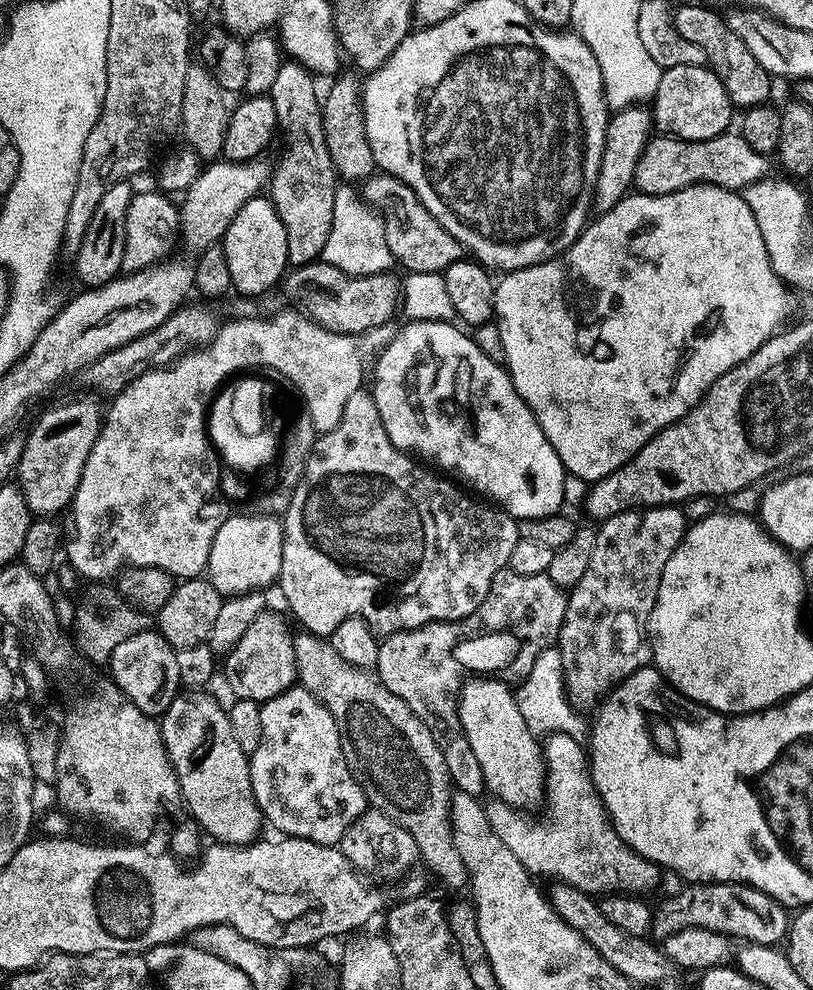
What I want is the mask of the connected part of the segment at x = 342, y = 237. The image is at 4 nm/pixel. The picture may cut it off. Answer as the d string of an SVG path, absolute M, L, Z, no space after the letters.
M342 184L336 189L334 219L331 222L330 237L323 248L323 263L334 265L348 276L373 276L374 273L389 271L394 261L390 248L385 245L384 222L379 213L353 188L353 185Z

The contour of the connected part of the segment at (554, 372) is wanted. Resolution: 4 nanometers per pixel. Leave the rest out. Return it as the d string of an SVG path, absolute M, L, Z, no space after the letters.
M695 184L670 194L624 196L622 202L614 206L614 210L596 216L580 233L580 238L561 255L519 272L503 273L496 284L494 316L500 325L507 374L534 414L538 426L542 426L542 434L546 434L550 446L556 448L565 473L578 474L585 482L595 482L603 478L604 473L618 470L663 425L672 424L687 409L695 406L708 393L710 386L722 378L722 374L750 358L750 354L777 335L781 327L779 324L788 316L787 291L789 289L784 281L779 280L770 266L766 242L762 242L758 222L754 222L754 214L750 214L750 206L746 206L743 195L731 188Z

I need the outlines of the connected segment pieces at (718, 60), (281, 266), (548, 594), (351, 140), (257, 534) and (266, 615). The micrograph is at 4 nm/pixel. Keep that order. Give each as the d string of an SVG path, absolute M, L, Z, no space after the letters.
M684 4L675 9L672 21L682 38L690 38L694 46L702 46L707 67L720 79L733 106L747 110L769 103L768 95L772 92L773 77L759 65L758 59L754 58L746 48L746 43L730 28L723 15L700 4Z
M264 194L246 202L246 206L242 206L238 214L234 214L234 222L230 222L226 230L222 247L226 262L230 265L233 289L244 296L260 296L263 292L270 291L279 280L281 283L289 267L286 230L282 226L282 218L278 218L271 199Z
M505 570L494 574L488 597L482 604L484 612L476 616L480 624L488 624L488 628L504 628L504 624L512 624L512 628L516 628L516 632L524 632L524 636L540 636L540 644L549 640L551 645L555 645L566 614L568 598L565 589L554 586L547 574L514 574Z
M337 75L332 85L322 96L320 113L322 114L322 130L326 138L326 150L330 150L330 162L336 167L336 175L344 182L363 182L377 171L374 162L374 150L370 150L370 142L366 138L366 122L364 121L364 102L362 84L352 76Z
M263 514L252 516L229 515L226 522L214 534L214 546L210 546L210 558L206 578L220 592L221 597L245 596L248 592L268 590L280 578L282 570L282 542L284 526L277 517Z
M265 610L242 634L222 664L222 676L228 679L228 688L238 700L263 702L282 694L297 683L294 632L276 612Z

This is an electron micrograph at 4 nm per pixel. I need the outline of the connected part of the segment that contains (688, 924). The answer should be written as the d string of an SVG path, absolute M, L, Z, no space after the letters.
M692 882L684 887L688 888L682 889L673 900L666 901L660 909L655 909L650 927L652 936L654 934L667 938L684 928L700 928L722 933L737 941L740 939L740 942L775 945L783 939L787 931L788 918L787 915L784 916L785 909L751 884Z

